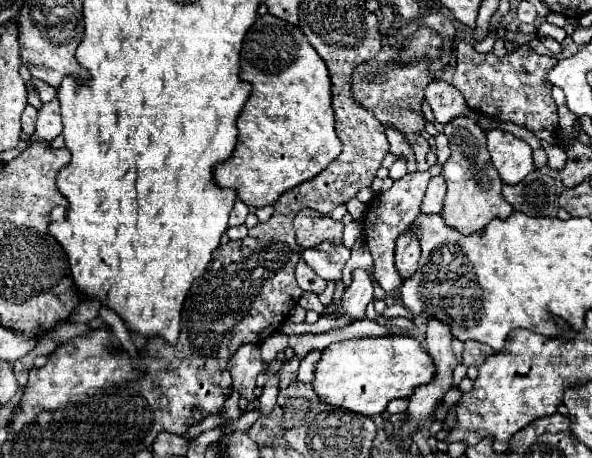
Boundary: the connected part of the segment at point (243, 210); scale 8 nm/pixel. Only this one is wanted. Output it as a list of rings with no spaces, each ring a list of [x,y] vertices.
[[[237,198],[235,206],[233,206],[233,210],[231,210],[229,226],[239,226],[239,224],[243,224],[243,222],[245,222],[245,218],[247,218],[247,214],[249,214],[249,208],[247,208],[247,204],[243,204],[243,202]]]

